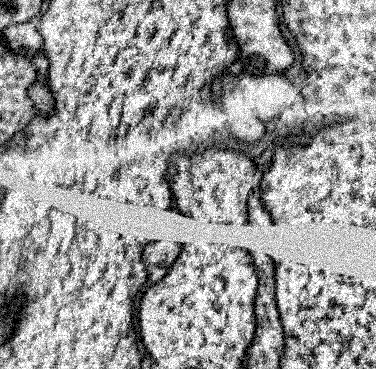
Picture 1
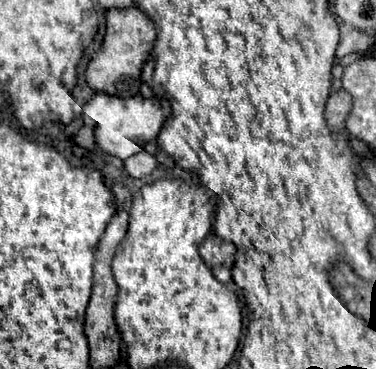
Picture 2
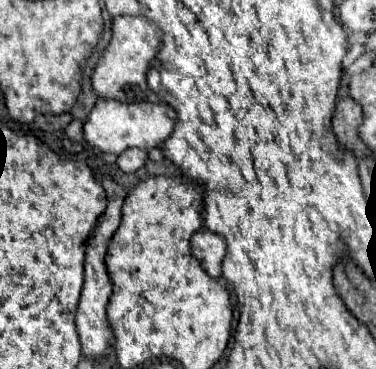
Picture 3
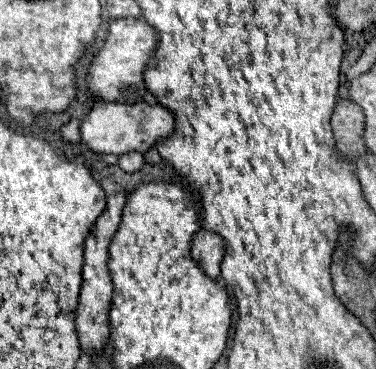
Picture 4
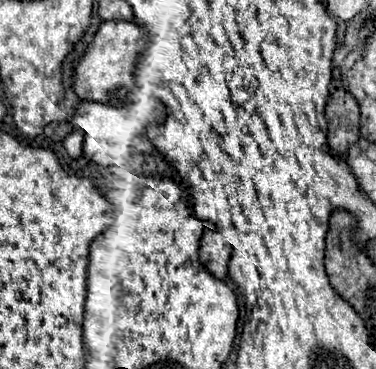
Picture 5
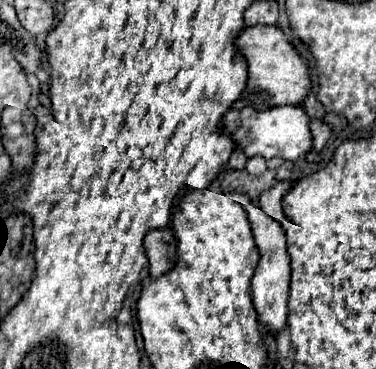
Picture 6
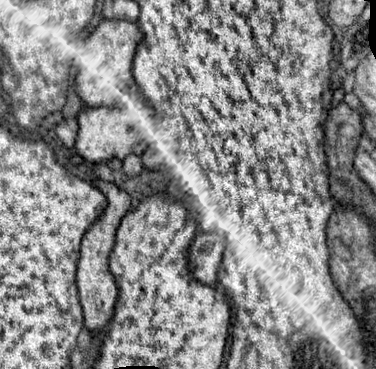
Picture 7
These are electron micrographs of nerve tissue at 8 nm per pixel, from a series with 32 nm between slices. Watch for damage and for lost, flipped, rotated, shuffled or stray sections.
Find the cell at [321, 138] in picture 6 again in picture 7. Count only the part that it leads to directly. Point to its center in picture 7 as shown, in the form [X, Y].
[66, 131]

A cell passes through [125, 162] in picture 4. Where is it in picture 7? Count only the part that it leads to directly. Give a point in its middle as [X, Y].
[132, 166]

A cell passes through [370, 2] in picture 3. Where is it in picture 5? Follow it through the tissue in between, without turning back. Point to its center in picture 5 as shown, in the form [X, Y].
[346, 2]

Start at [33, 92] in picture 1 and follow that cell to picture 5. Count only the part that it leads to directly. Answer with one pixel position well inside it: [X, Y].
[342, 112]

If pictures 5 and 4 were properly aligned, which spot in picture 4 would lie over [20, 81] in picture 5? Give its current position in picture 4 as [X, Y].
[14, 70]

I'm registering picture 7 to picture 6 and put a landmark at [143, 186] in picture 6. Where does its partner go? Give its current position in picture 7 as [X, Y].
[218, 186]

